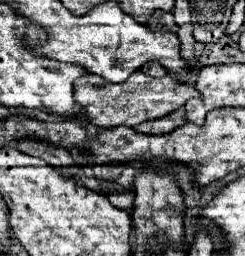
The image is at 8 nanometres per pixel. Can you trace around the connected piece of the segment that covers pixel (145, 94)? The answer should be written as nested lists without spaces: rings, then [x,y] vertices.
[[[135,71],[123,83],[109,83],[109,81],[103,81],[101,77],[89,73],[89,77],[81,77],[75,81],[75,101],[83,107],[81,119],[87,119],[103,129],[113,129],[119,125],[137,127],[139,123],[159,119],[159,117],[165,117],[165,115],[177,111],[193,97],[199,97],[197,89],[191,85],[185,85],[185,83],[177,83],[171,75],[153,79],[141,71]]]

